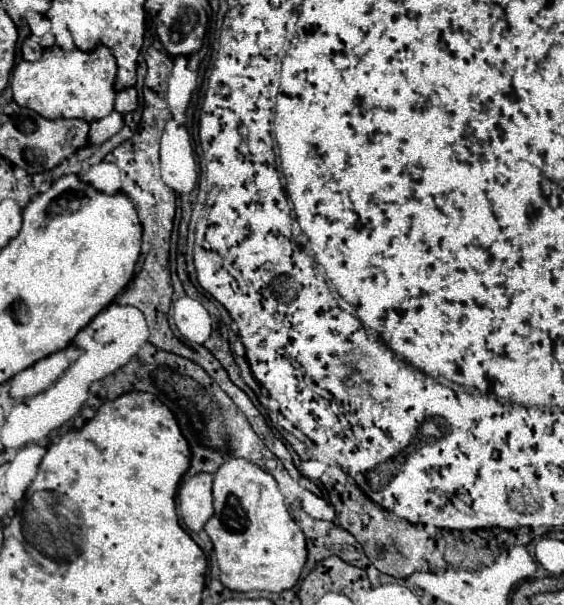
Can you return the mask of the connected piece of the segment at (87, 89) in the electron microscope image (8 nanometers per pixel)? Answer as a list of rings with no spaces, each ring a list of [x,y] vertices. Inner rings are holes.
[[[103,45],[93,51],[65,51],[59,47],[43,49],[41,61],[29,63],[21,61],[13,69],[11,91],[19,107],[29,107],[45,119],[83,119],[97,121],[113,111],[113,83],[115,83],[117,65],[111,51]]]

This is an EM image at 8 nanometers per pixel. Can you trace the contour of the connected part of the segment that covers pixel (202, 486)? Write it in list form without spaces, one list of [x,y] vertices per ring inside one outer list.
[[[197,473],[189,477],[177,493],[179,511],[187,529],[199,533],[203,525],[213,515],[213,499],[211,499],[211,483],[213,477],[209,473]]]

